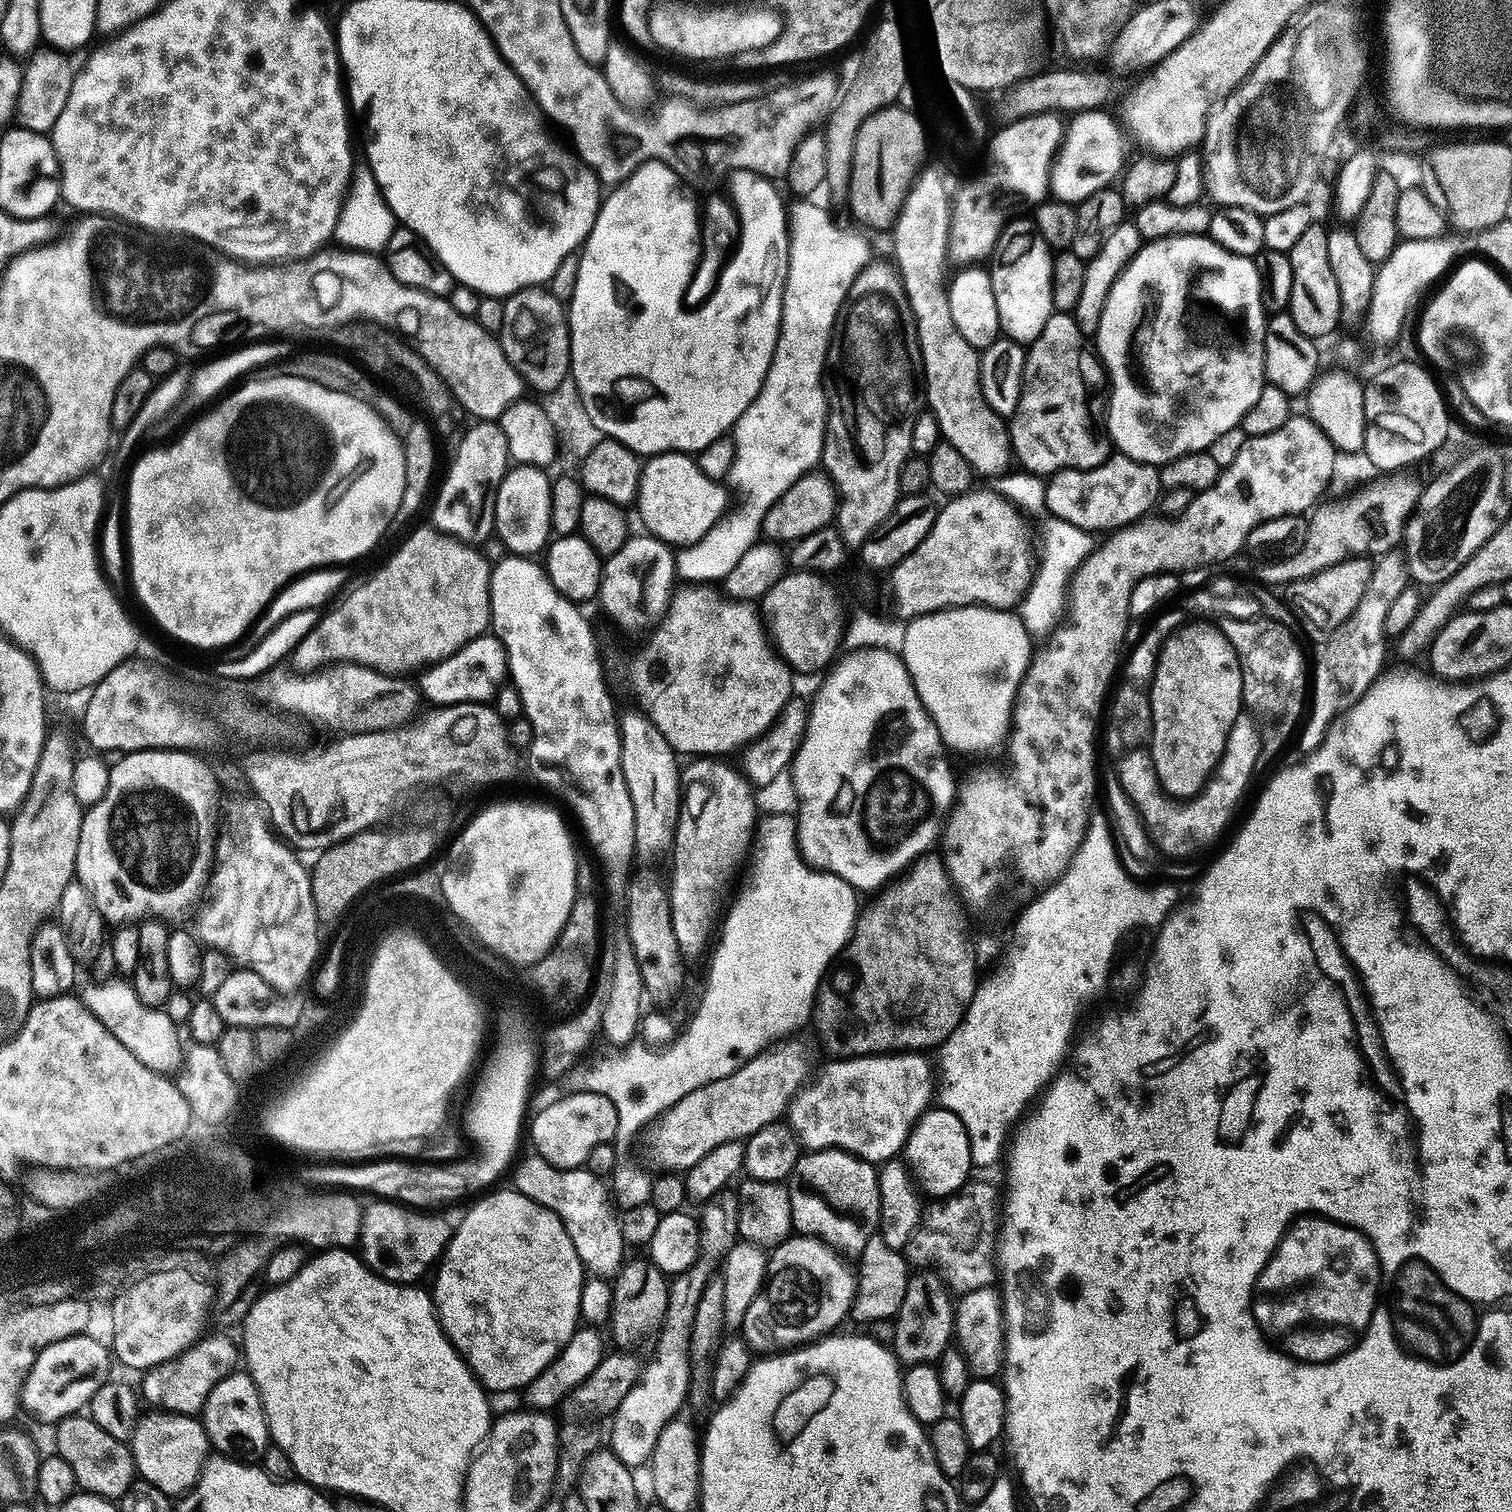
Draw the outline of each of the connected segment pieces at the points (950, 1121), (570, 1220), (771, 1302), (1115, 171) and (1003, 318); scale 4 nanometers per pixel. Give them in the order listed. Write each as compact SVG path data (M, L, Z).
M939 1106L929 1107L916 1121L904 1143L902 1156L919 1191L929 1192L932 1198L943 1198L956 1192L963 1184L969 1183L971 1172L974 1172L966 1126L962 1126L960 1119L950 1110Z
M537 1154L529 1155L515 1165L511 1181L515 1191L558 1214L562 1226L566 1226L566 1234L570 1234L570 1242L574 1242L574 1250L578 1250L578 1258L593 1277L615 1277L626 1260L626 1232L620 1229L618 1212L605 1181L587 1167L558 1169Z
M793 1234L771 1249L768 1256L768 1275L760 1293L750 1302L742 1325L742 1339L756 1354L775 1354L781 1350L799 1348L831 1333L845 1319L849 1319L852 1300L856 1296L856 1276L837 1253L813 1236Z
M1104 110L1078 112L1067 121L1064 139L1060 142L1050 169L1050 192L1055 199L1075 206L1080 201L1090 198L1090 194L1109 187L1121 175L1126 164L1126 136L1117 117L1115 120L1106 113Z
M1020 219L1009 220L1000 231L999 243L1002 247L991 261L993 264L992 268L990 267L990 275L1001 333L1027 346L1035 342L1038 334L1042 334L1042 326L1046 326L1054 311L1052 307L1053 253L1042 238L1042 234L1036 229L1035 223L1031 219Z

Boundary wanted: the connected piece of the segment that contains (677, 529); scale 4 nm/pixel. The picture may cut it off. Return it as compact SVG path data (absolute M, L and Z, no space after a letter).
M659 452L643 461L640 469L640 485L636 491L634 508L640 511L640 520L651 535L657 536L669 546L683 546L698 542L720 521L730 504L730 492L721 481L706 478L691 455L683 452Z

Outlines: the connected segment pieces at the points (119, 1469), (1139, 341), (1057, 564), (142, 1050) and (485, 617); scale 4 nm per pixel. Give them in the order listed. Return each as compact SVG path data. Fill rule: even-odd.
M87 1414L67 1416L55 1428L55 1455L66 1458L67 1464L74 1469L77 1489L89 1492L92 1496L119 1501L138 1476L131 1447L125 1441L106 1434L106 1430L102 1430L102 1426L98 1426L98 1422L94 1422Z
M1205 234L1202 236L1171 236L1170 238L1162 238L1161 240L1149 240L1143 248L1138 250L1138 254L1134 254L1134 258L1130 262L1130 266L1126 266L1126 270L1122 270L1122 274L1118 278L1118 282L1114 282L1114 286L1110 290L1110 298L1106 298L1106 306L1102 310L1102 322L1098 322L1098 330L1094 334L1094 348L1098 353L1105 369L1107 379L1110 381L1110 392L1112 388L1112 397L1108 400L1108 428L1106 427L1106 435L1114 445L1115 451L1121 456L1129 456L1143 464L1155 464L1157 466L1170 462L1174 458L1178 458L1182 454L1190 454L1191 452L1203 452L1214 442L1214 438L1218 438L1218 434L1226 434L1226 430L1237 427L1240 420L1246 414L1246 410L1250 410L1250 406L1254 406L1254 402L1258 399L1258 394L1262 394L1266 377L1264 374L1264 325L1266 323L1266 313L1264 311L1264 303L1262 302L1262 294L1260 293L1260 275L1256 269L1256 262L1253 257L1239 256L1230 250L1226 250L1219 242L1213 240L1211 236ZM1168 262L1184 262L1186 266L1190 266L1190 270L1204 266L1206 268L1206 280L1212 280L1212 296L1214 300L1226 300L1226 308L1242 312L1246 316L1248 322L1248 340L1246 340L1246 350L1242 350L1242 354L1228 354L1228 358L1224 358L1224 366L1212 366L1212 362L1194 362L1194 368L1188 368L1190 356L1188 356L1188 348L1186 348L1186 334L1182 332L1182 290L1178 290L1178 286L1172 286L1176 290L1166 290L1166 282L1164 278L1168 276Z
M1048 518L1048 521L1045 522L1044 549L1041 552L1039 549L1038 567L1032 577L1032 584L1018 605L1020 621L1024 623L1026 630L1033 637L1045 637L1055 627L1066 606L1066 591L1071 583L1072 575L1081 562L1089 556L1093 547L1093 533L1085 532L1084 529L1065 520Z
M116 979L120 980L108 980L86 989L82 993L84 1005L99 1018L106 1030L110 1030L110 1034L114 1034L114 1038L118 1038L118 1042L122 1042L122 1046L126 1046L126 1050L130 1050L130 1054L134 1054L134 1058L138 1058L138 1062L142 1062L142 1066L150 1066L155 1072L175 1073L182 1064L180 1036L176 1033L178 1025L164 1010L141 1002L127 979Z
M435 526L427 527L414 529L401 542L400 549L365 584L358 585L353 592L345 591L344 601L337 608L329 607L319 617L317 624L291 652L290 663L297 673L311 674L334 664L361 664L385 676L400 678L450 658L450 654L489 631L492 619L490 562L483 551L473 545L447 536Z

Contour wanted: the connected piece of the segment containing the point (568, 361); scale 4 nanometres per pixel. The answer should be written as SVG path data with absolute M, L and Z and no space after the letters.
M537 286L524 288L513 296L504 300L505 316L502 317L502 330L498 333L498 339L510 366L514 366L521 381L528 384L534 391L547 394L570 376L572 366L572 351L570 350L570 338L568 337L568 318L565 305L558 298L554 298L547 287Z

